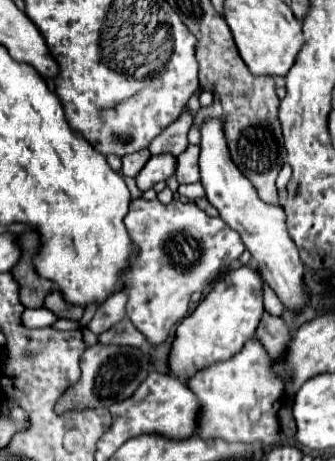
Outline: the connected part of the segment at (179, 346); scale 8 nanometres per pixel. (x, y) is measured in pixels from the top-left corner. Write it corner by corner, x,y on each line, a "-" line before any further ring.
249,266
229,270
225,276
221,276
221,280
217,280
213,290
201,300
201,304
177,324
169,352
171,372
179,376
193,376
201,368
207,368
209,364
233,358
245,346
245,342
249,342
255,336
261,314
263,314
261,276

